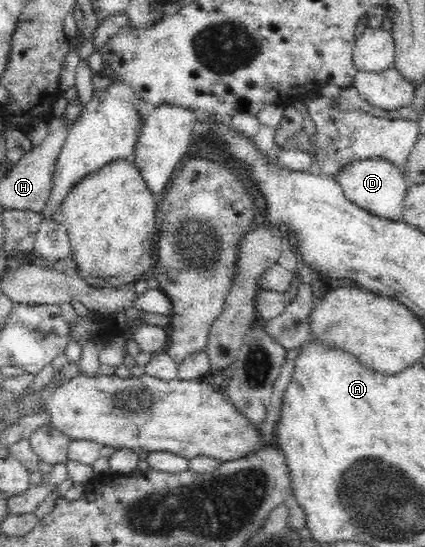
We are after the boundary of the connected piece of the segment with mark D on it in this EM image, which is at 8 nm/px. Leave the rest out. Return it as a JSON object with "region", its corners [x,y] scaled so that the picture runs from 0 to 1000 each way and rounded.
{"region":[[[859,287],[800,303],[784,325],[802,338],[812,358],[852,382],[899,399],[946,400],[948,371],[962,344],[946,305],[929,303],[908,289]]]}

